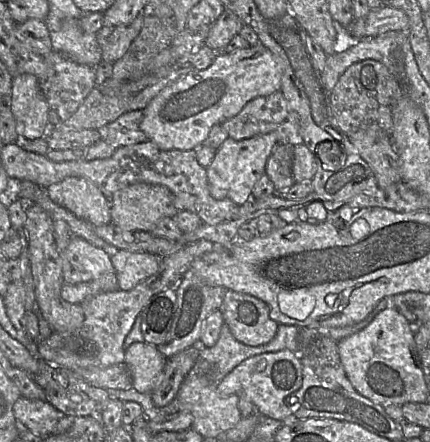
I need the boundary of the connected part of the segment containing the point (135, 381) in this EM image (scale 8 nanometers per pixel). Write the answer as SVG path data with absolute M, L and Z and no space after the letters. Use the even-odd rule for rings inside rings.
M144 341L128 346L124 364L131 374L132 387L140 393L151 393L160 381L166 359L157 346Z

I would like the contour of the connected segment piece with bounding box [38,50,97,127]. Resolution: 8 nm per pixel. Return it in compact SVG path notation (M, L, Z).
M54 50L43 56L54 69L47 79L38 79L53 127L70 118L97 85L96 67L76 63Z

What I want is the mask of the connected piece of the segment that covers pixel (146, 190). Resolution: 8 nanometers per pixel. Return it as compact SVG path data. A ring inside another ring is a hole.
M136 183L114 193L111 223L125 231L150 232L159 220L178 212L174 196L165 186Z

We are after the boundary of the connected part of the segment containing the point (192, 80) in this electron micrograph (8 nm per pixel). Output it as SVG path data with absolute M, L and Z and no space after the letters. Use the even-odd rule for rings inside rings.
M260 43L231 53L220 52L209 67L178 78L157 94L143 109L140 129L147 135L148 140L162 150L197 150L214 125L222 124L238 114L250 100L279 91L281 79L280 61Z

